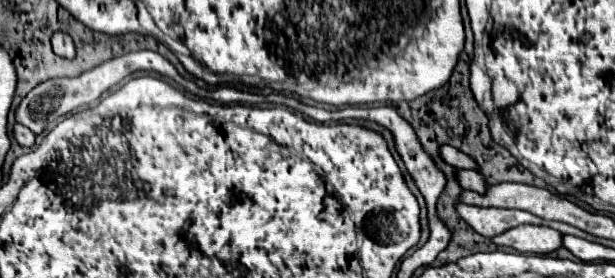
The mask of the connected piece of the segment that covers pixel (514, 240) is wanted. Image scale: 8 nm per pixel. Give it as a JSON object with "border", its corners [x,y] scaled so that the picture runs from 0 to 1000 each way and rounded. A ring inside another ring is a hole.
{"border":[[[842,809],[816,845],[803,845],[800,867],[813,888],[833,888],[846,910],[894,910],[914,881],[914,845],[881,809]]]}

